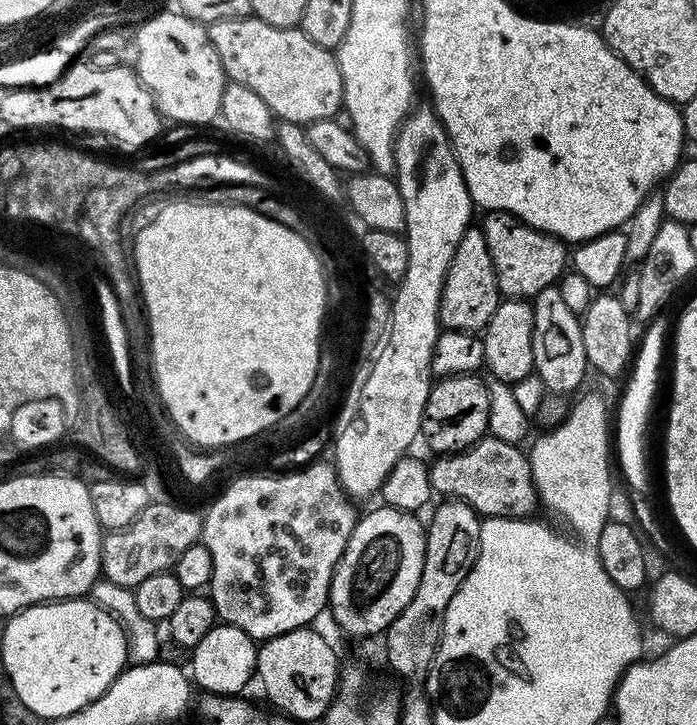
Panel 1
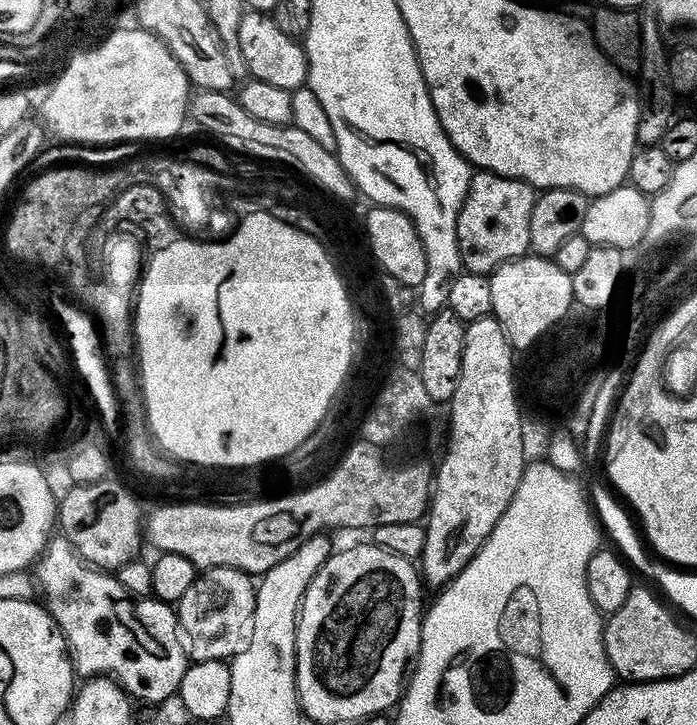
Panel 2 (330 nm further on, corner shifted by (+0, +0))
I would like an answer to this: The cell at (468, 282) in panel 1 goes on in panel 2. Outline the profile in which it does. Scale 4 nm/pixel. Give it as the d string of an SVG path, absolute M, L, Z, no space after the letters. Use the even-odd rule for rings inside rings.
M473 171L472 182L456 219L460 263L469 272L491 274L506 262L516 260L530 249L530 210L537 193L524 180Z

